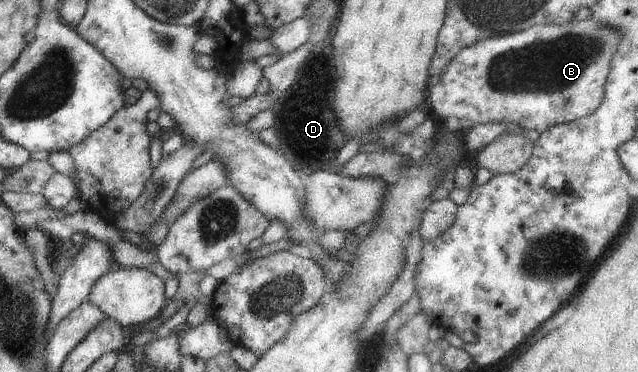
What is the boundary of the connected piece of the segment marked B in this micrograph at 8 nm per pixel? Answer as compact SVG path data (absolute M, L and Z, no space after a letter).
M572 17L559 25L532 25L512 34L484 38L462 48L446 64L446 68L437 74L438 83L429 84L425 100L439 119L456 119L464 132L475 124L506 122L541 133L546 128L578 120L596 110L604 98L606 74L610 72L610 59L618 48L620 36L622 32L606 28L606 24Z

